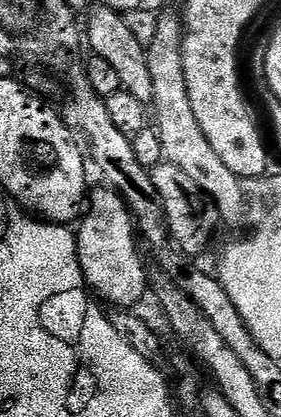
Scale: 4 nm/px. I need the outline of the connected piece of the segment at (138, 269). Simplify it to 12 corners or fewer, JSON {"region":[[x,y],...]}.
{"region":[[91,192],[75,232],[85,284],[132,309],[147,291],[128,204]]}

